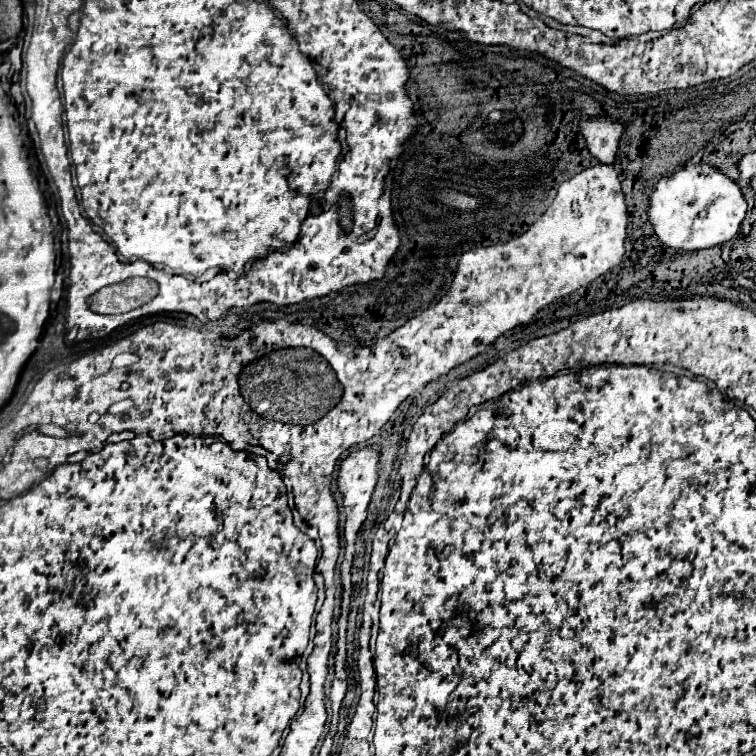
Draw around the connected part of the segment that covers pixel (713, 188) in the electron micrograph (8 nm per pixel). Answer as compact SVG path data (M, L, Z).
M688 164L674 172L672 176L660 178L654 182L654 190L650 194L650 206L648 206L648 220L654 228L654 234L658 240L670 248L678 250L700 250L700 248L712 248L716 244L722 244L736 236L742 220L746 214L746 200L734 180L724 176L718 168L710 164Z

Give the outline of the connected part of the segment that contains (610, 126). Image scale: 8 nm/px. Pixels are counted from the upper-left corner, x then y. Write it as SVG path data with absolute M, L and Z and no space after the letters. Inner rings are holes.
M582 118L580 128L592 156L596 156L600 162L612 164L624 126L610 118L594 118L594 120Z

